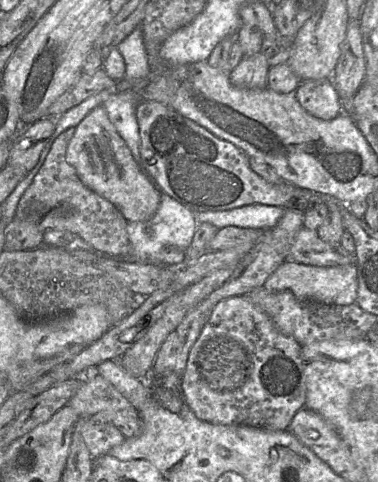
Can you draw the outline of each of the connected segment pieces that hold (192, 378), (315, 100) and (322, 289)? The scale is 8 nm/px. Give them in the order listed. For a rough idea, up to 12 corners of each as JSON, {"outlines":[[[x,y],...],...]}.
{"outlines":[[[247,296],[214,306],[181,393],[202,421],[287,430],[302,346]],[[331,77],[304,81],[294,94],[316,118],[332,120],[342,101]],[[287,260],[264,285],[332,305],[356,302],[355,263]]]}

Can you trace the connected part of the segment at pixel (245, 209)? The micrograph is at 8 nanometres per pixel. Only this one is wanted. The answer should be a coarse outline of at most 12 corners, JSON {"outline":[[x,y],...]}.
{"outline":[[251,204],[195,212],[197,223],[271,230],[279,206]]}

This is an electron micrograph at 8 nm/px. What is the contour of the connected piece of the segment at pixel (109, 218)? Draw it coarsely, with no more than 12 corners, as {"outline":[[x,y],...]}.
{"outline":[[54,140],[14,217],[125,256],[128,221]]}

